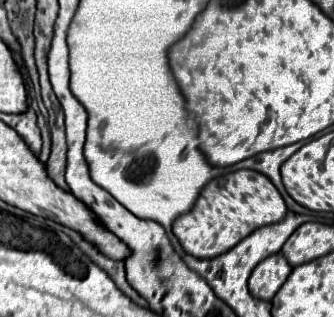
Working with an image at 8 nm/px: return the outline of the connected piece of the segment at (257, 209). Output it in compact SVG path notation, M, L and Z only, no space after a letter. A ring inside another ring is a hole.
M236 170L208 182L194 208L174 220L172 232L188 254L196 258L214 258L228 252L256 228L280 222L286 212L284 198L264 174L256 170Z

